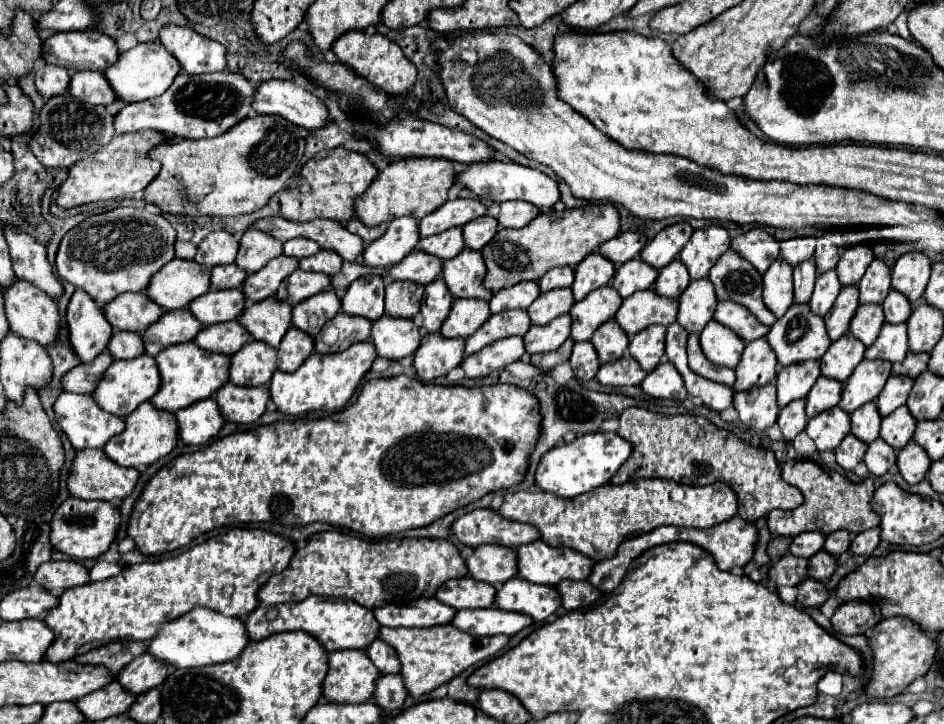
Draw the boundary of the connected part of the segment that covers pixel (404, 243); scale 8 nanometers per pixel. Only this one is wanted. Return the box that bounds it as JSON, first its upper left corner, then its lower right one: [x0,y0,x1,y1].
[362,217,420,267]

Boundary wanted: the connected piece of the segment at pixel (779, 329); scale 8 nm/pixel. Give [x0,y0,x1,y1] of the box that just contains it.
[766,305,830,365]

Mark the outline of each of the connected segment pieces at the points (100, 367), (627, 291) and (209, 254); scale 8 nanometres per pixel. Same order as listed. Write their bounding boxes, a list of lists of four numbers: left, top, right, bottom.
[[62,349,114,393],[612,259,658,297],[194,231,238,267]]

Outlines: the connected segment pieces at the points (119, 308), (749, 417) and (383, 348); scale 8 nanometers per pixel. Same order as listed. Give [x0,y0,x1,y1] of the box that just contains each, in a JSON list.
[[102,293,162,333],[734,387,778,431],[370,315,422,361]]

